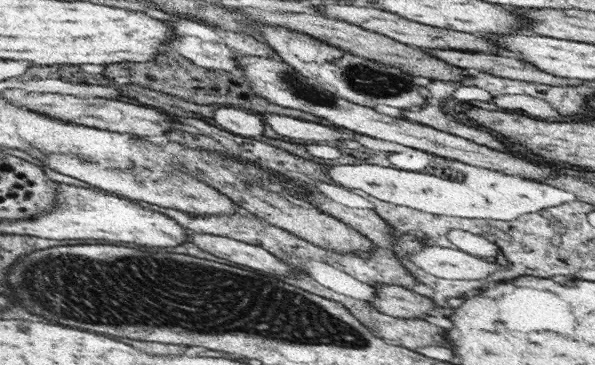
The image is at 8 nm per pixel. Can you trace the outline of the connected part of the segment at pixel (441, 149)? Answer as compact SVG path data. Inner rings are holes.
M235 55L234 58L238 60L238 67L243 71L254 93L265 97L268 101L275 103L275 105L278 104L282 107L300 110L331 121L338 128L350 129L350 131L376 139L399 143L400 145L419 149L449 160L458 160L466 165L500 172L512 177L521 177L530 181L540 182L541 179L548 179L557 175L557 172L551 166L542 166L530 162L526 158L514 157L514 155L508 155L508 153L502 153L502 151L492 151L492 149L482 147L478 143L472 143L468 139L424 124L408 121L404 117L393 118L386 114L380 114L374 108L364 107L338 97L314 83L312 79L300 75L290 64L286 64L282 59L281 61L276 61L276 56L264 58L257 55Z

